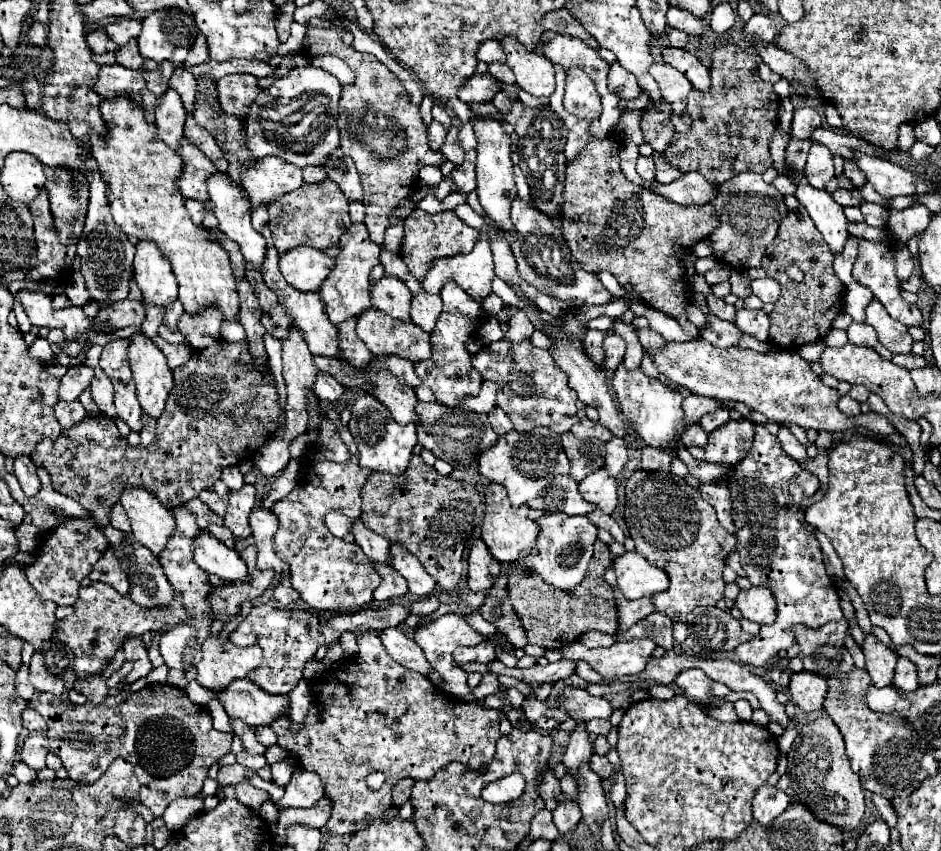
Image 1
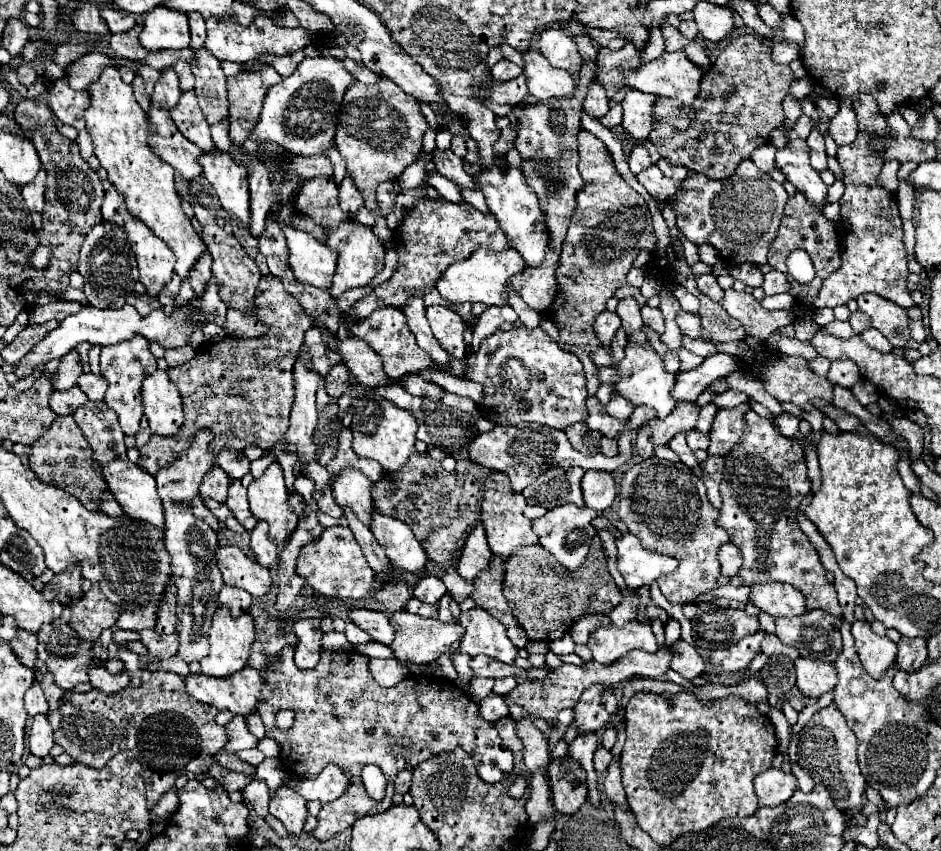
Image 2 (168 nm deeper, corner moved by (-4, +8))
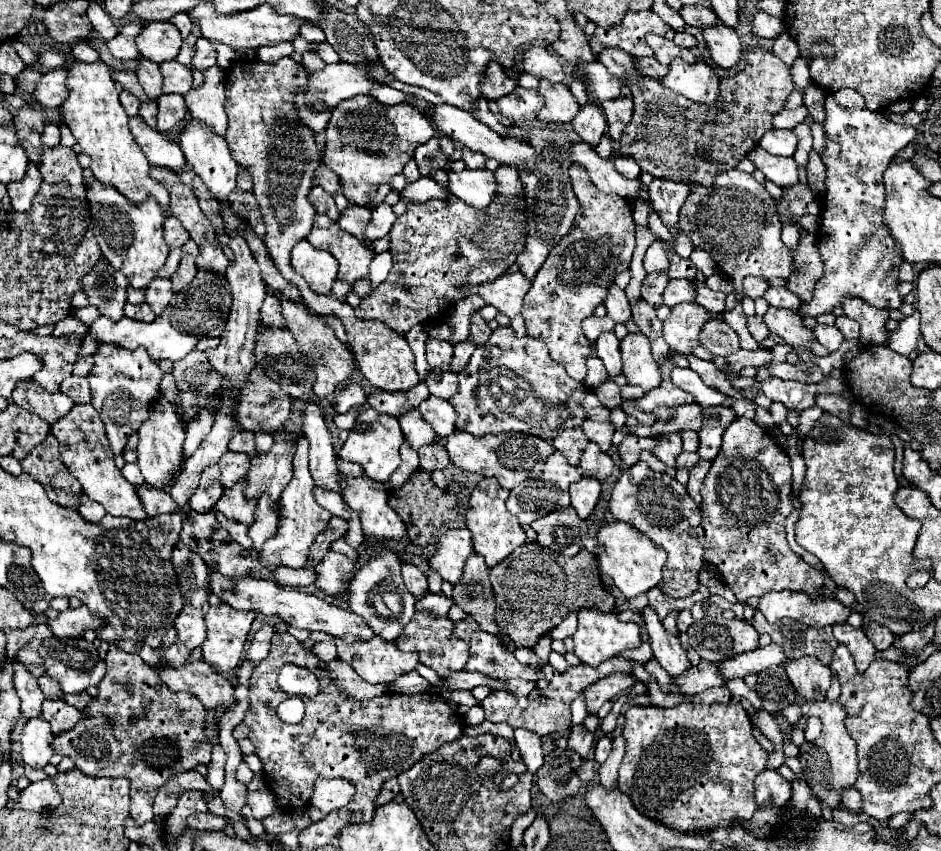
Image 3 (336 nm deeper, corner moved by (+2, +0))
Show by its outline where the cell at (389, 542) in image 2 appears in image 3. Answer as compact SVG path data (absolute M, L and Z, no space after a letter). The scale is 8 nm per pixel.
M347 480L347 492L343 492L343 500L353 508L363 524L363 534L373 540L407 540L407 532L403 520L389 508L387 490L383 484L369 480Z

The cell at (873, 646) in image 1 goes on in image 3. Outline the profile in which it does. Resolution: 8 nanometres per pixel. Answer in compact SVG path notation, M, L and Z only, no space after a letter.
M837 624L837 626L833 626L833 634L835 634L837 642L841 642L849 648L849 652L855 660L857 672L863 674L867 670L867 666L875 660L875 654L877 654L877 648L869 642L865 632L859 628L853 628L849 624Z

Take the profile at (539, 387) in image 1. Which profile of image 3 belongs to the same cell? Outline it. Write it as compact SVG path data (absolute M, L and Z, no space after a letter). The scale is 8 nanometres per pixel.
M499 326L485 344L477 346L469 364L457 372L459 390L449 400L457 412L457 428L473 436L527 432L553 440L567 428L579 428L585 420L581 402L587 394L583 382L567 376L565 368L551 360L543 340L517 338Z

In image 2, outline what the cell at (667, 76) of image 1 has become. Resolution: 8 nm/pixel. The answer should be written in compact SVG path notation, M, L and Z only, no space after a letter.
M677 50L671 54L665 52L657 60L641 64L637 70L625 68L623 70L623 84L633 90L639 90L639 92L665 96L665 98L677 98L685 104L691 104L699 94L699 84L701 84L703 74L705 74L705 68L697 68L681 50Z

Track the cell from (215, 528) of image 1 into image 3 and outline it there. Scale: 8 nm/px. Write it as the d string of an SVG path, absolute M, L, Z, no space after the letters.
M147 484L135 486L135 490L137 490L137 494L139 494L139 498L141 498L141 502L143 502L143 506L145 506L145 510L147 510L149 516L171 514L171 512L175 512L175 508L177 508L177 512L179 512L183 518L187 518L187 510L175 506L175 500L171 500L169 494L159 492L159 490L151 490Z

